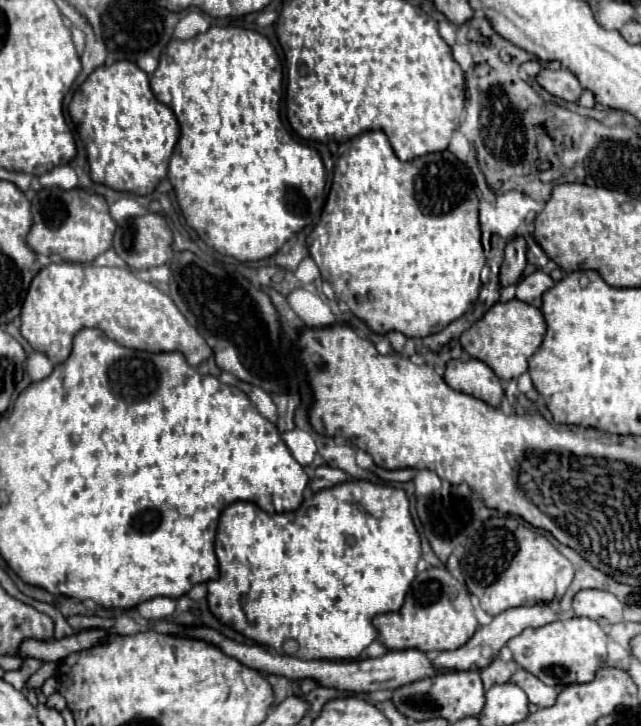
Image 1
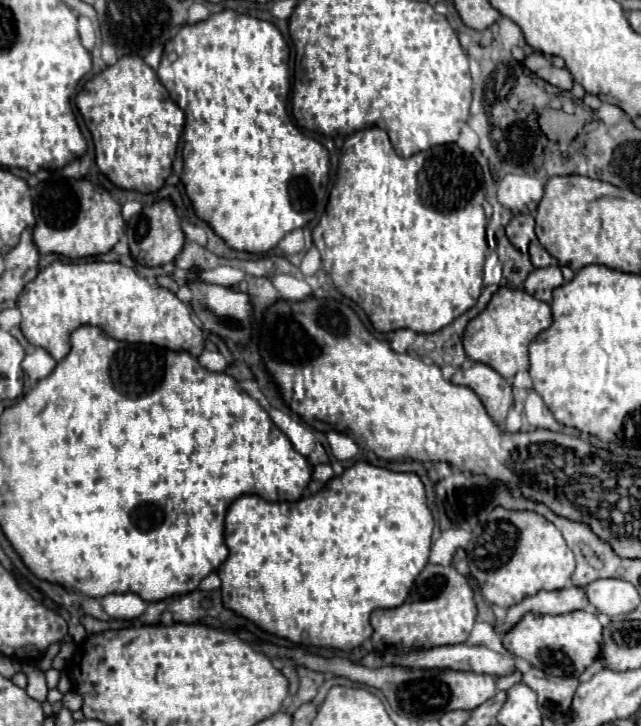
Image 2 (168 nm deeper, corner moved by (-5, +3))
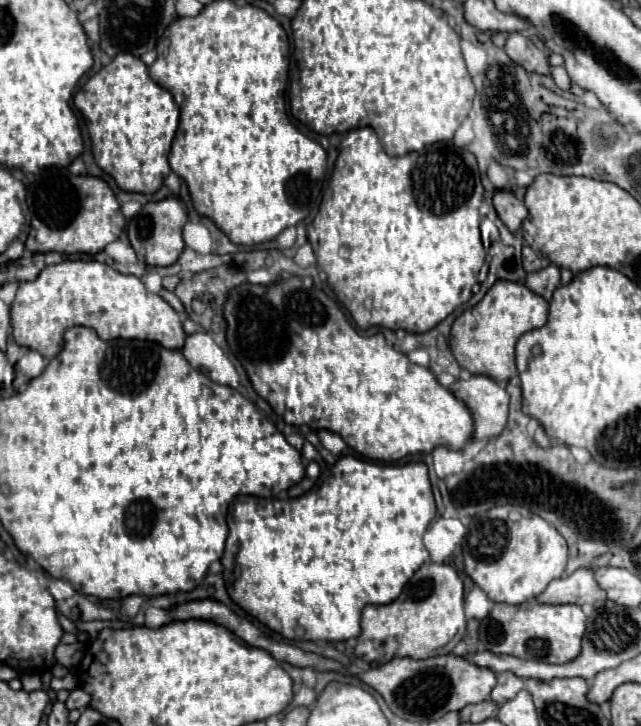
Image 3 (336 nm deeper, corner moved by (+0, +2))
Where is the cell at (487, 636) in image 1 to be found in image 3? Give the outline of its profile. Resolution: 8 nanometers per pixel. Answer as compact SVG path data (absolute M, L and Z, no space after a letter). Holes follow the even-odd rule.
M579 568L571 576L551 580L545 592L537 598L543 604L585 604L603 596L591 568Z

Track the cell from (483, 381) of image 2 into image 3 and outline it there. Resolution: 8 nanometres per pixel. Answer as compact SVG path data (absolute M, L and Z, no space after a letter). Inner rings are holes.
M471 376L469 380L455 380L449 390L469 408L473 416L471 440L497 438L507 424L509 394L489 376Z

